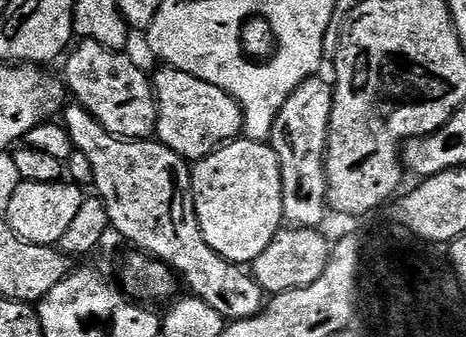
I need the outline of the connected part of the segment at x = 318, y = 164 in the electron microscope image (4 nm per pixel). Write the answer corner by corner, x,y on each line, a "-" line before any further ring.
321,77
306,80
300,88
293,93
282,105
278,117
274,121
270,145
280,162
282,169
282,201
284,202
284,217
289,224
298,227
319,228
324,219
324,211
328,207
328,170
326,159
328,157
328,126
329,113
332,112
333,84

